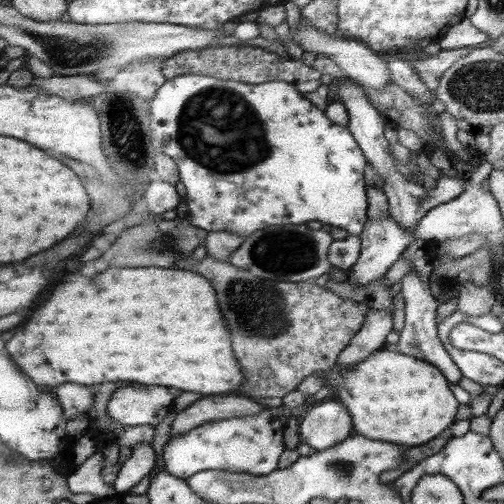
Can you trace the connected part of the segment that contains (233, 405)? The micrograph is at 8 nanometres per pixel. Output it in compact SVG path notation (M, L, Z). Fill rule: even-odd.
M232 395L204 396L190 409L179 414L174 427L172 427L172 440L176 436L192 432L194 428L207 422L230 417L255 416L267 408L249 398Z

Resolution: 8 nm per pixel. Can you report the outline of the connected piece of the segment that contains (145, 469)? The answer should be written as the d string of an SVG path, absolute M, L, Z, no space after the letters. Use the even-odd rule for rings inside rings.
M151 444L134 448L134 456L125 462L122 473L115 483L117 496L130 493L148 475L152 475L158 465L158 452Z

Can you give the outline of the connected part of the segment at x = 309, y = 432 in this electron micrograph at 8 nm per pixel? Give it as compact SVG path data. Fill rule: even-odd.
M338 401L316 403L299 418L299 435L301 443L309 444L312 450L324 450L346 440L354 432L350 414Z

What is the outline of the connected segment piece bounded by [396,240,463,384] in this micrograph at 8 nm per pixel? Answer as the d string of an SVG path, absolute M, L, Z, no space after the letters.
M414 240L414 242L408 244L408 248L405 248L401 254L404 259L408 259L408 261L412 263L414 272L412 272L412 274L408 272L408 276L404 276L404 278L401 279L400 292L405 302L405 321L402 331L399 332L399 342L396 350L402 354L414 356L436 366L449 384L458 384L463 378L462 372L452 361L448 352L442 347L437 334L436 315L438 312L436 309L438 305L440 305L440 301L432 296L429 285L430 274L434 268L434 264L431 262L431 257L427 250L427 247L431 244L432 243L426 240Z

